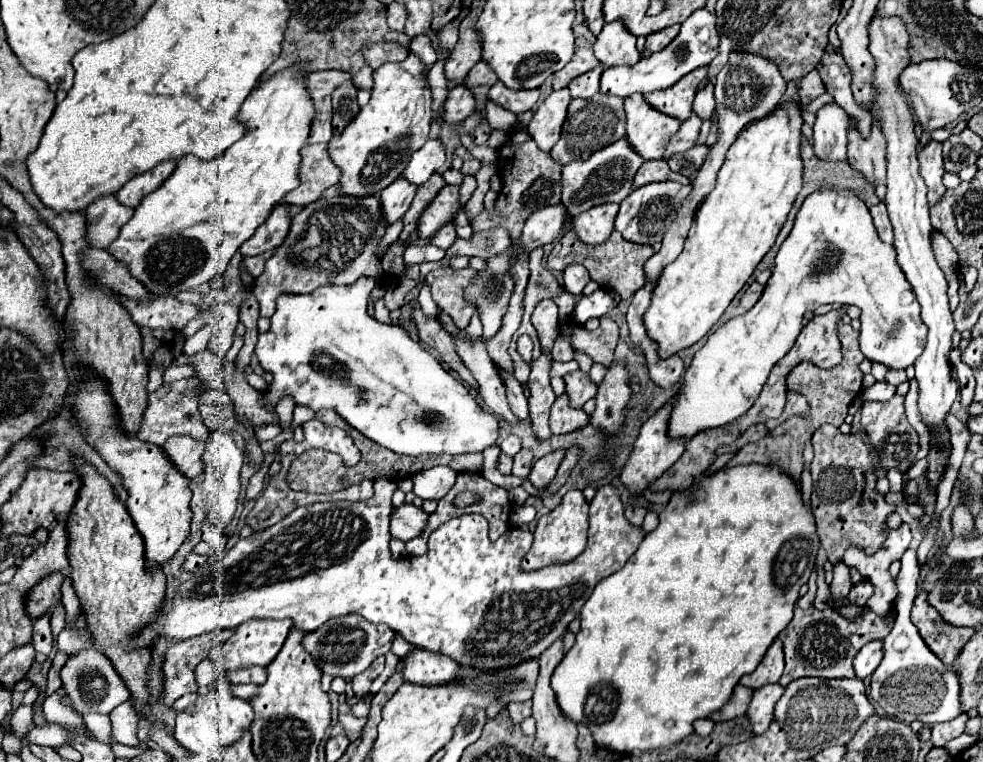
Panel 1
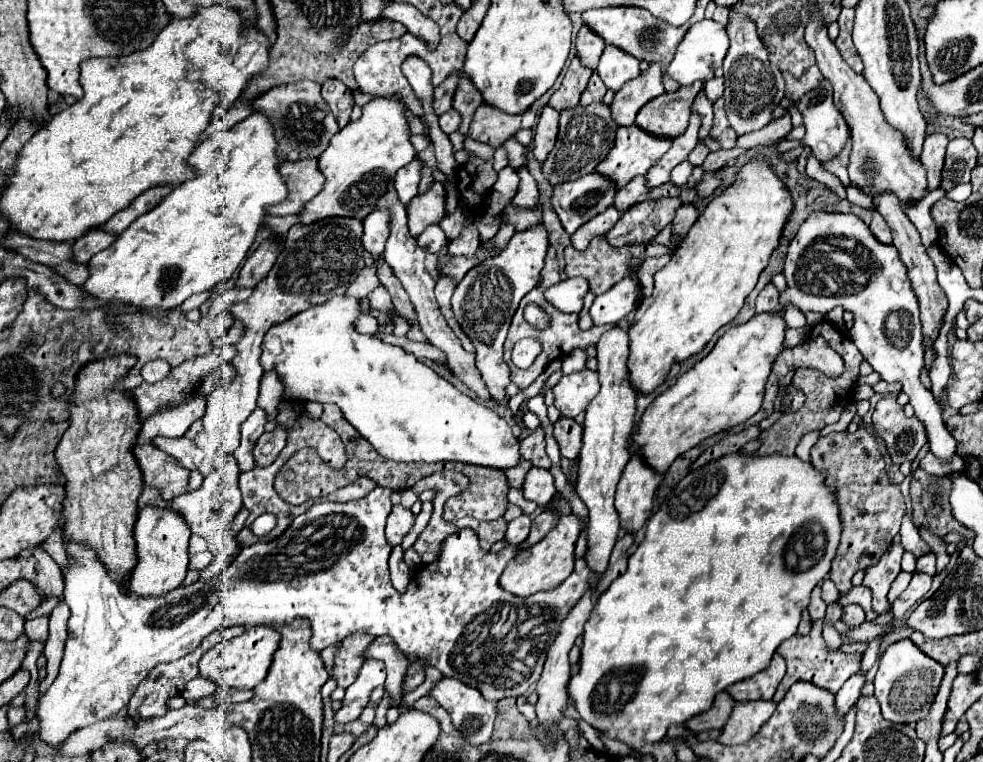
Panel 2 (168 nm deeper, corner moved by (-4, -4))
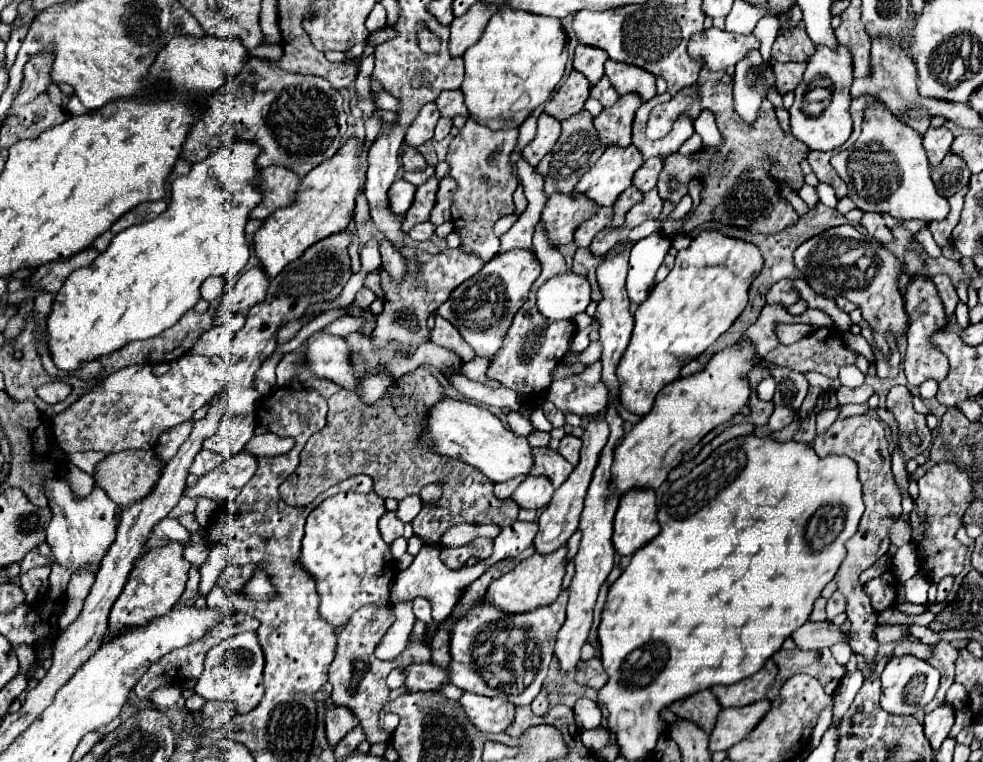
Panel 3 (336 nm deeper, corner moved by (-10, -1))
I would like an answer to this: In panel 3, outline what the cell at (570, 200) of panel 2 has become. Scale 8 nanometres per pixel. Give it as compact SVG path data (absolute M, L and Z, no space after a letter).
M551 196L541 212L541 222L551 246L559 248L563 244L569 244L573 240L575 228L583 220L593 216L597 208L597 204L591 204L591 200L583 200L583 196Z

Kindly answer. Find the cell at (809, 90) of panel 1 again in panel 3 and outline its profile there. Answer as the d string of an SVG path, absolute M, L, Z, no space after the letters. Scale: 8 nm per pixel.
M771 60L771 68L775 72L775 86L777 86L777 90L781 94L785 94L785 92L791 92L795 88L795 84L799 84L799 78L803 76L805 62L803 64L797 64L797 62L781 64L777 60Z

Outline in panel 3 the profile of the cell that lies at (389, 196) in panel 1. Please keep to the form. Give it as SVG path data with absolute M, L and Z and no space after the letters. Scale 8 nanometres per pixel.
M377 240L363 244L359 250L359 256L361 256L361 266L365 272L375 272L381 268L381 256L379 256Z

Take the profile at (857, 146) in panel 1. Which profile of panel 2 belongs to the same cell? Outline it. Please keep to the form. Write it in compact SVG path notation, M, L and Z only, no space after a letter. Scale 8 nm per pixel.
M883 191L881 195L875 195L873 197L873 205L875 209L883 215L883 219L887 221L891 233L893 233L893 245L897 247L899 251L899 257L901 261L905 263L907 267L907 275L911 279L911 285L913 285L913 291L917 293L917 299L919 299L919 307L921 307L921 323L923 323L923 337L925 343L923 345L931 345L937 335L939 335L939 327L943 323L943 315L947 311L947 299L945 299L945 293L943 289L939 287L937 283L937 277L935 277L935 265L933 261L927 257L927 251L919 239L919 233L915 229L915 225L907 219L901 203L897 201L897 195L893 195L893 191Z

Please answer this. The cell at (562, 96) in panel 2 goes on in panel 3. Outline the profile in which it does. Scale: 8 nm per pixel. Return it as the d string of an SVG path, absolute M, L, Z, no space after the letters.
M571 72L567 82L557 90L557 94L545 104L543 112L557 118L559 122L571 118L583 110L585 100L589 98L589 84L581 72Z

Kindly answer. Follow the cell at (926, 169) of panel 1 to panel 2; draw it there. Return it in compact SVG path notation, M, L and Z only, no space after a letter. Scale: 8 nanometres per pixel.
M941 133L927 135L923 143L923 153L921 153L921 163L927 169L927 189L935 191L941 185L941 171L945 163L945 149L947 149L949 139Z

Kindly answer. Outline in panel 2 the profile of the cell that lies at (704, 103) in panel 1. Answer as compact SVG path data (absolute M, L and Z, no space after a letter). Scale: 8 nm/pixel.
M709 79L709 83L705 83L705 93L709 97L709 101L717 101L723 95L723 79Z

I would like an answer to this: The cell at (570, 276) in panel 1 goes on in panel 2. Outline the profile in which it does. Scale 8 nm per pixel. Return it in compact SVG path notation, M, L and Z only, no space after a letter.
M571 277L547 291L547 299L565 313L579 313L583 309L583 297L589 291L589 283L583 277Z

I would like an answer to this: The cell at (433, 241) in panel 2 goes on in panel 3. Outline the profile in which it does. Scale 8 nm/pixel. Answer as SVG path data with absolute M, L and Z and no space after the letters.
M421 222L421 224L417 224L417 226L413 226L409 232L407 232L407 236L411 238L411 240L429 240L431 236L435 234L435 226L431 224L431 222Z

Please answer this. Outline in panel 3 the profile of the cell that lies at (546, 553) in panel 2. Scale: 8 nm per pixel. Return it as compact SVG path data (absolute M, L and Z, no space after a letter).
M559 548L559 552L553 552L551 556L529 556L521 560L513 570L491 582L485 600L499 608L503 614L523 614L531 612L541 606L549 606L557 600L561 592L561 582L565 576L565 554L567 548Z

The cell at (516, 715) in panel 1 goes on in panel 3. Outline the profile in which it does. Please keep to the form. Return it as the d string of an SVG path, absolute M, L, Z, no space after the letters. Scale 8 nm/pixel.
M543 688L543 690L539 692L539 696L533 700L531 708L533 708L533 712L535 712L537 716L543 716L543 714L547 712L547 708L549 708L549 694L547 694L545 688Z

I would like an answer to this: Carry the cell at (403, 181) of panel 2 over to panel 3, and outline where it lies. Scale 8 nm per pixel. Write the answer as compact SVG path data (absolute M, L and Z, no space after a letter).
M399 178L399 180L393 182L393 186L389 188L387 196L389 196L389 208L391 208L391 212L397 214L397 216L403 216L403 214L409 210L411 202L413 202L415 186L409 184L409 182L405 182L403 178Z

